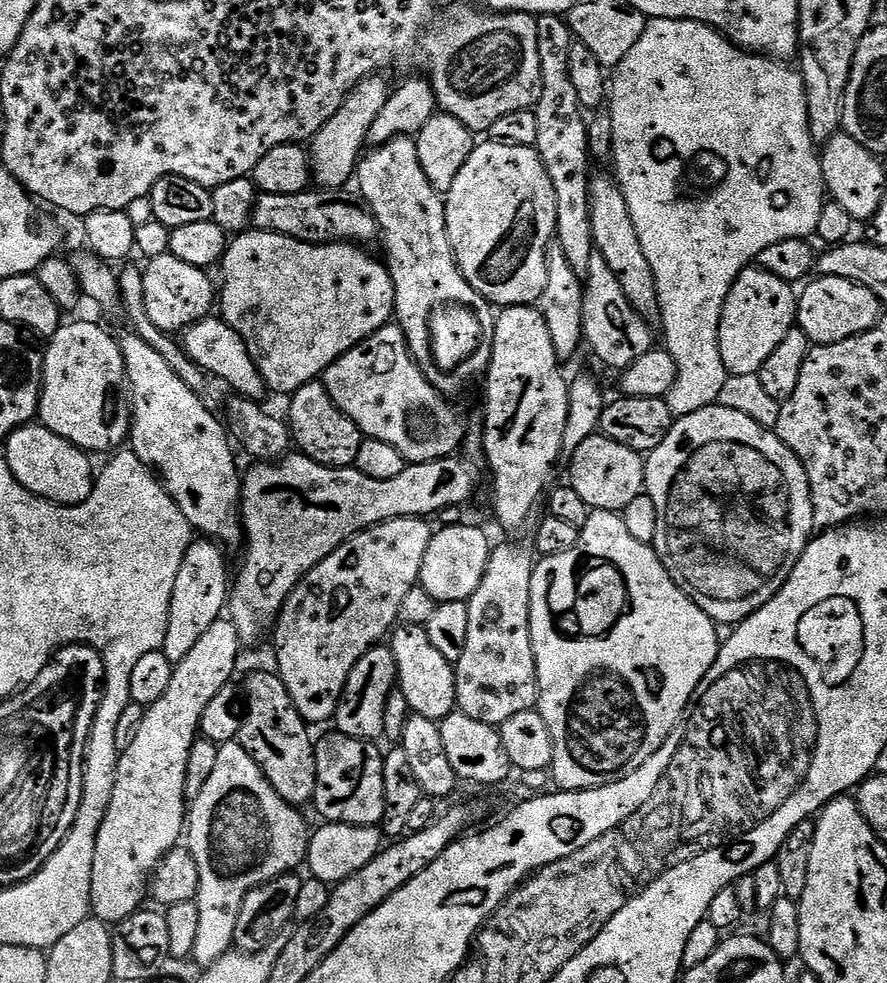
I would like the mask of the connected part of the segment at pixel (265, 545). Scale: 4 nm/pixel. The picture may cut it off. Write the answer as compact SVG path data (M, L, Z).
M289 454L280 457L278 460L271 462L256 462L251 465L253 468L249 472L245 471L242 476L240 485L240 519L244 526L244 535L246 539L242 544L242 553L244 552L244 561L240 564L240 573L235 573L234 583L230 588L230 595L226 605L227 615L230 617L232 624L236 628L236 634L240 638L241 645L248 646L252 644L264 631L271 629L275 625L280 612L284 608L284 604L288 600L291 592L298 587L304 575L310 570L314 570L314 566L318 566L330 554L334 554L334 550L338 550L338 546L342 546L360 532L365 532L368 528L373 528L376 524L381 524L387 520L394 518L406 518L407 516L418 516L421 518L432 518L435 512L444 512L447 508L456 508L459 504L464 504L472 496L472 491L476 488L476 476L472 473L472 468L468 464L463 464L460 458L449 458L447 460L435 460L434 462L426 462L425 464L408 464L402 474L398 474L398 478L390 478L389 480L375 480L374 478L366 478L366 474L362 474L355 468L327 468L318 462L311 460L309 456L303 454Z

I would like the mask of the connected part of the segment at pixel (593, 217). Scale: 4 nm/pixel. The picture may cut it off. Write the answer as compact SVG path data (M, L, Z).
M593 175L588 181L588 217L595 251L606 258L606 266L610 266L614 278L618 278L622 294L626 294L630 306L634 306L638 315L649 322L659 321L660 303L654 270L650 270L650 262L646 262L646 254L642 254L642 242L638 242L638 230L634 230L634 222L619 183L611 175L608 176Z

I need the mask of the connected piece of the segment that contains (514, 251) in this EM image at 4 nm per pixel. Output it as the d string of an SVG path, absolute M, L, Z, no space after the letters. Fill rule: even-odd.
M483 143L473 147L466 166L458 170L458 178L454 178L454 186L446 194L444 209L450 246L466 282L489 304L532 306L539 301L542 290L546 290L548 245L556 235L554 186L550 186L550 174L546 174L546 166L542 166L535 147Z

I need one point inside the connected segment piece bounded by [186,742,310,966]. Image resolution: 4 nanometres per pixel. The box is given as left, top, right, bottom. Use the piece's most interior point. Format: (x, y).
(241, 832)

